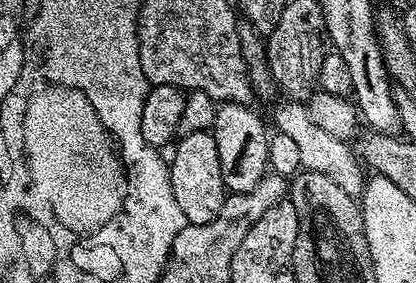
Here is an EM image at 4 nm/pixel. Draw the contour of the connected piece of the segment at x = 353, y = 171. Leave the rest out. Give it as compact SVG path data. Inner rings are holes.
M283 102L277 103L275 131L287 134L298 146L298 155L302 157L301 169L324 174L330 182L336 182L346 194L359 197L366 187L366 169L360 163L353 145L347 140L339 140L334 134L328 134L315 125L307 113L307 103Z

